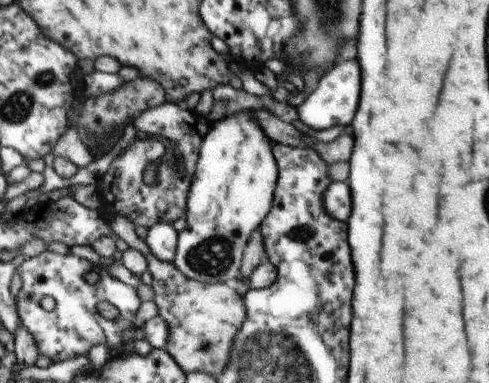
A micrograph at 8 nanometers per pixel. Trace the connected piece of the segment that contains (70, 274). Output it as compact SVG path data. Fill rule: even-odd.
M45 250L39 255L27 258L17 269L23 279L23 287L16 298L20 321L35 338L39 353L53 359L53 363L88 354L95 344L102 343L114 356L128 351L139 336L139 329L133 329L133 321L141 303L137 289L115 279L101 265L73 254L60 255ZM95 271L99 275L96 283L88 283L85 275ZM43 297L53 297L55 308L46 311L41 306ZM107 301L119 311L115 320L103 318L97 311L97 303Z

